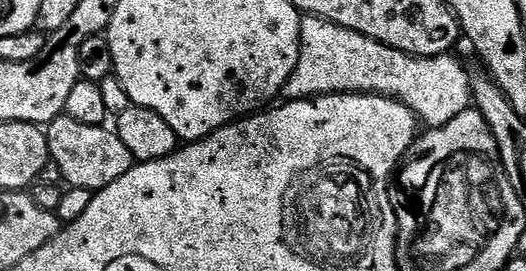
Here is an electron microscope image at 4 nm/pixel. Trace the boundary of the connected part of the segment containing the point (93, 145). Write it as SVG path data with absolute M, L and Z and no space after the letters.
M62 114L54 121L49 122L46 129L47 141L51 158L60 165L65 182L74 189L86 189L90 192L98 192L106 186L110 186L121 175L126 175L131 167L136 163L128 147L113 130L108 131L105 126L82 124L76 122L70 116Z

